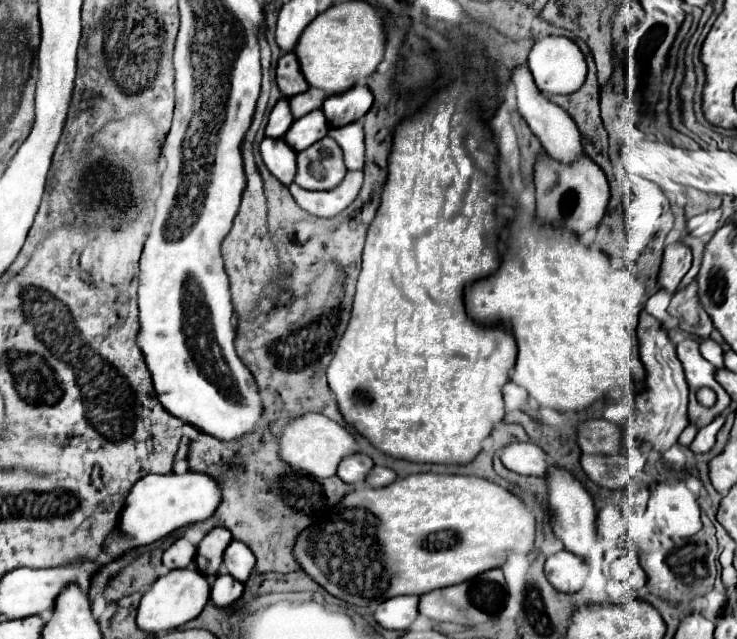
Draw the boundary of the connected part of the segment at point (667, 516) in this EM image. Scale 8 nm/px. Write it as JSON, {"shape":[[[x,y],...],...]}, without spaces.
{"shape":[[[679,482],[677,486],[657,484],[653,488],[649,500],[649,520],[655,522],[655,532],[663,532],[665,536],[687,534],[687,538],[695,536],[701,530],[699,504],[695,494]]]}

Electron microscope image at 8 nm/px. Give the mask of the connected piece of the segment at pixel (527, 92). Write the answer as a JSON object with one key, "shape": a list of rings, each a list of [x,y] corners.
{"shape":[[[519,66],[515,72],[513,72],[513,82],[515,82],[515,88],[517,88],[517,106],[519,106],[519,112],[521,116],[525,118],[525,122],[529,124],[529,128],[533,130],[533,134],[541,140],[545,152],[563,162],[563,164],[573,164],[577,162],[581,156],[583,156],[583,142],[581,142],[581,132],[577,128],[577,124],[573,122],[573,118],[557,104],[549,102],[541,92],[539,88],[535,86],[531,74],[527,68]]]}

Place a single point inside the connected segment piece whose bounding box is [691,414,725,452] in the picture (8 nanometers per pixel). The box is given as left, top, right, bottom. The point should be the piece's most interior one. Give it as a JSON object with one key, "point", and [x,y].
{"point":[706,437]}

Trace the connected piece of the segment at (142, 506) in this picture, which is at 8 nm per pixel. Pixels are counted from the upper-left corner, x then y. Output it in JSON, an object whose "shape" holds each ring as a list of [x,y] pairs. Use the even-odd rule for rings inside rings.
{"shape":[[[185,472],[185,474],[167,474],[167,476],[145,476],[129,492],[125,508],[121,512],[121,522],[115,534],[107,538],[105,552],[117,554],[127,552],[129,548],[151,544],[181,526],[203,522],[213,516],[221,504],[221,486],[209,474]],[[119,534],[127,536],[133,546],[119,546]]]}

